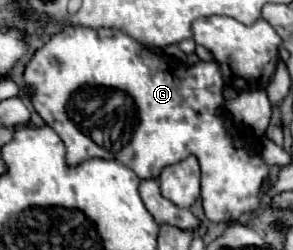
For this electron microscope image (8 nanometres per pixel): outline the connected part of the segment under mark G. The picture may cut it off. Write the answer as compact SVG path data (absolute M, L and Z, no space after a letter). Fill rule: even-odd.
M68 26L60 34L52 36L52 40L34 54L26 66L24 80L32 88L32 106L66 144L66 164L78 166L82 160L90 158L118 160L132 168L140 180L156 180L162 168L194 154L202 168L202 204L208 220L230 222L240 214L258 208L258 194L268 178L268 166L262 162L260 154L250 150L256 148L256 140L250 142L246 132L238 132L234 138L228 138L224 132L228 126L222 112L224 82L216 62L180 66L172 64L172 60L166 56L156 56L152 50L144 48L120 30ZM108 90L126 94L128 104L108 104Z

